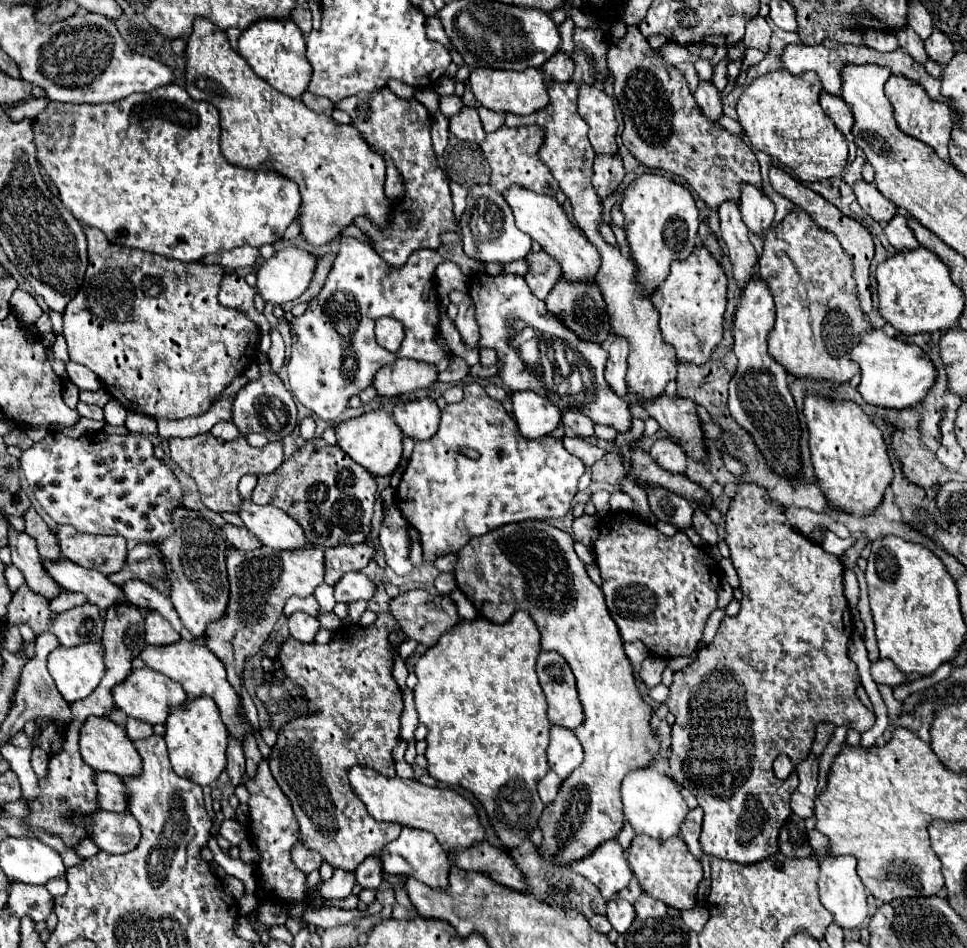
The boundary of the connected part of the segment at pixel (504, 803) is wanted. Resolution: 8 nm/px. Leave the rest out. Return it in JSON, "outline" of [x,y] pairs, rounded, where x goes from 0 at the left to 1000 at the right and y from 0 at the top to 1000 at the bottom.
{"outline":[[[535,645],[531,649],[531,653],[526,653],[522,659],[510,659],[508,655],[504,655],[502,651],[495,651],[491,655],[483,655],[479,653],[475,659],[471,659],[471,664],[466,664],[464,668],[460,668],[454,678],[450,678],[429,701],[429,712],[431,712],[431,725],[427,729],[429,733],[429,744],[431,744],[431,750],[433,750],[433,761],[440,763],[440,767],[444,769],[440,782],[442,782],[442,792],[440,792],[440,801],[442,801],[442,813],[448,822],[456,824],[456,826],[462,826],[462,828],[477,828],[479,832],[487,834],[495,847],[502,851],[504,855],[504,862],[514,879],[514,883],[518,885],[518,891],[522,896],[535,896],[537,889],[541,889],[547,879],[555,872],[555,866],[559,862],[559,855],[564,853],[562,845],[557,843],[557,836],[555,836],[555,824],[559,820],[564,820],[564,815],[570,811],[568,805],[566,805],[566,796],[564,796],[564,790],[566,790],[566,784],[568,784],[568,758],[566,758],[566,737],[562,733],[562,727],[557,723],[557,716],[555,716],[555,710],[553,710],[553,697],[555,697],[555,691],[559,687],[559,678],[557,678],[557,666],[551,657],[551,653],[545,649],[545,647],[539,647]]]}

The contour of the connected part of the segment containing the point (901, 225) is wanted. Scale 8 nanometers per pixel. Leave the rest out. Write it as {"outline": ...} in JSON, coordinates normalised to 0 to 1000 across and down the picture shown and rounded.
{"outline":[[[928,225],[919,235],[915,235],[913,246],[917,250],[917,254],[928,263],[928,265],[936,265],[936,263],[948,263],[950,256],[944,248],[944,244],[938,239],[938,229],[934,225]]]}

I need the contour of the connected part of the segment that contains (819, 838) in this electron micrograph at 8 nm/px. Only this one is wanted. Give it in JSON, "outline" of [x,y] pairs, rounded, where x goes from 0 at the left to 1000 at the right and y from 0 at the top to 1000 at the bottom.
{"outline":[[[841,874],[836,879],[836,885],[841,896],[841,902],[845,907],[849,906],[854,900],[853,895],[856,891],[856,884],[847,877]]]}

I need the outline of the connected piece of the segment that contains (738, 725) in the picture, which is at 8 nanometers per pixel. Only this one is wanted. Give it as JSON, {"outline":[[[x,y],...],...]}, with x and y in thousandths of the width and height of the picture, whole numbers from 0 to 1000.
{"outline":[[[764,509],[762,512],[762,520],[754,531],[754,539],[750,545],[750,571],[756,579],[756,592],[758,598],[762,600],[762,607],[766,611],[766,623],[768,623],[768,634],[766,634],[766,645],[762,651],[750,651],[746,655],[746,661],[739,670],[739,674],[723,685],[721,695],[698,710],[694,733],[688,739],[692,750],[700,756],[698,765],[696,765],[696,786],[694,786],[694,820],[700,828],[713,832],[721,845],[723,851],[729,855],[729,864],[727,864],[727,877],[725,877],[725,896],[729,902],[737,902],[744,906],[754,906],[766,912],[777,912],[777,910],[785,910],[797,902],[806,900],[806,891],[804,891],[804,883],[806,883],[806,874],[810,872],[812,864],[818,860],[818,851],[816,851],[816,843],[818,836],[824,832],[826,828],[826,820],[820,813],[814,822],[804,822],[799,815],[799,803],[804,796],[814,794],[820,807],[826,807],[828,803],[832,803],[839,794],[839,786],[843,782],[843,771],[847,763],[861,763],[861,765],[878,765],[880,769],[886,769],[888,773],[901,769],[905,765],[905,754],[903,750],[899,750],[886,735],[886,725],[890,723],[888,710],[886,710],[886,701],[878,695],[876,691],[876,676],[882,670],[882,651],[872,626],[872,596],[870,590],[866,585],[857,585],[855,581],[851,581],[851,577],[843,571],[839,571],[837,566],[830,566],[828,562],[824,562],[816,552],[814,545],[810,543],[810,535],[795,526],[793,518],[781,509]]]}

